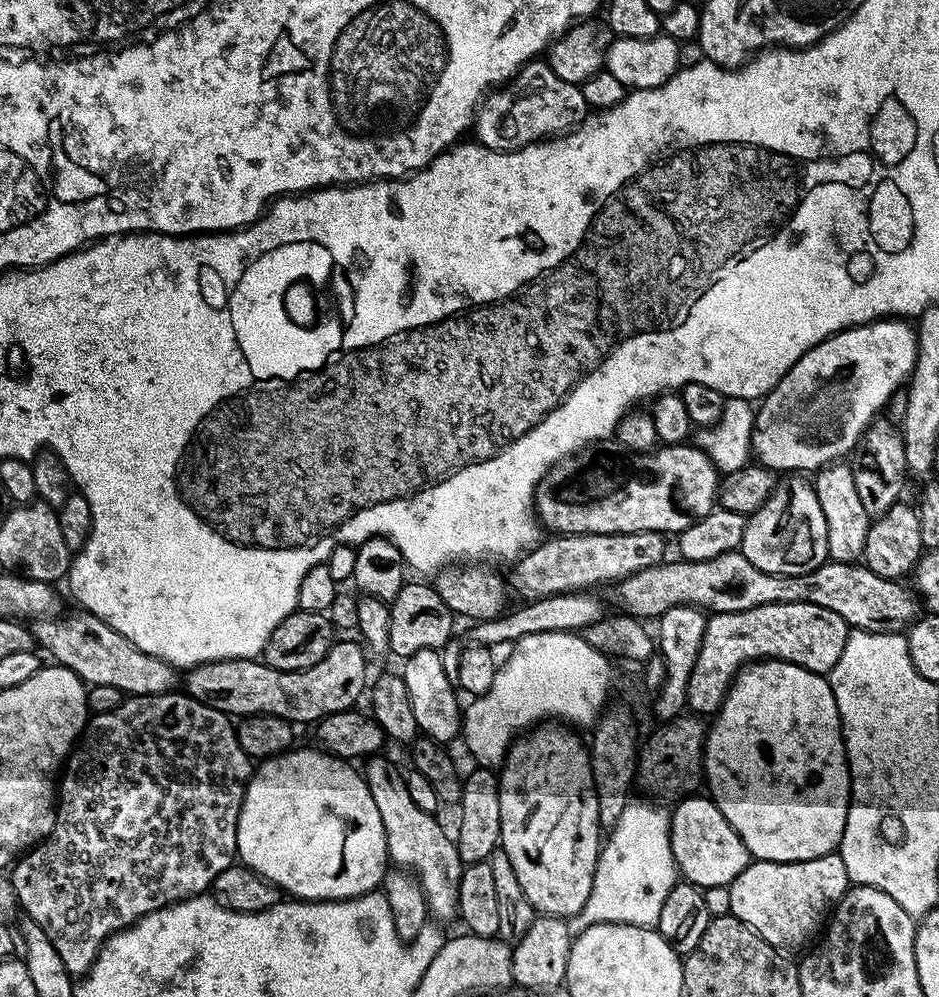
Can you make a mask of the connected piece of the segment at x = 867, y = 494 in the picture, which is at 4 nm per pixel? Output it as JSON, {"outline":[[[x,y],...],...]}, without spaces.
{"outline":[[[885,418],[873,420],[850,453],[850,467],[854,474],[854,490],[858,490],[862,510],[866,510],[870,518],[886,514],[886,510],[890,510],[903,497],[900,495],[904,492],[904,479],[910,476],[906,466],[903,431]]]}

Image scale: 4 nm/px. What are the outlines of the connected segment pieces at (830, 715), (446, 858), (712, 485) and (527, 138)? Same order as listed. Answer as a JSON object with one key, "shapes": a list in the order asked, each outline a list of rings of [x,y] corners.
{"shapes":[[[[757,660],[740,669],[732,681],[732,689],[726,694],[724,704],[711,721],[704,742],[704,780],[710,798],[722,810],[726,822],[734,826],[738,838],[746,842],[746,850],[757,860],[770,862],[802,862],[822,858],[837,851],[840,839],[846,830],[848,801],[850,799],[850,777],[848,775],[848,758],[844,755],[844,734],[840,726],[838,706],[834,702],[832,685],[821,673],[811,672],[797,664],[785,660]]],[[[384,754],[373,755],[367,763],[362,768],[362,775],[386,830],[389,861],[411,872],[420,881],[429,913],[435,919],[437,916],[440,920],[455,921],[458,916],[458,882],[462,871],[455,839],[444,833],[443,826],[435,820],[437,817],[433,813],[418,808],[407,790],[405,773],[400,773]]],[[[600,442],[548,469],[536,488],[534,511],[552,534],[679,534],[717,507],[720,481],[708,455],[688,442],[636,455],[615,442]]],[[[529,62],[512,77],[510,81],[512,92],[492,90],[487,93],[486,99],[481,103],[474,116],[475,139],[487,148],[499,152],[516,152],[528,144],[541,143],[545,138],[556,138],[561,134],[579,126],[589,115],[588,103],[582,98],[579,87],[570,82],[562,82],[558,74],[546,62]]]]}

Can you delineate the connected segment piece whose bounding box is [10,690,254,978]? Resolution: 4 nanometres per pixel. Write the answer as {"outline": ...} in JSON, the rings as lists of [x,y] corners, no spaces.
{"outline":[[[180,690],[163,692],[157,696],[128,696],[121,699],[119,706],[106,714],[95,714],[89,719],[78,743],[73,747],[58,784],[58,807],[56,825],[49,836],[24,853],[15,861],[10,879],[19,907],[27,919],[32,920],[50,938],[58,958],[74,978],[83,977],[92,968],[92,963],[100,953],[100,947],[123,928],[138,923],[142,917],[157,912],[178,900],[189,900],[191,896],[207,893],[214,878],[222,874],[237,859],[236,831],[238,814],[244,801],[244,789],[254,771],[253,761],[249,760],[246,750],[238,746],[238,738],[233,721],[227,715],[214,710],[209,704],[198,702]]]}

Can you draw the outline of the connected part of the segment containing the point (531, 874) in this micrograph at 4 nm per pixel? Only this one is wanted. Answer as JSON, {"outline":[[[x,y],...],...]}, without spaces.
{"outline":[[[556,722],[533,727],[509,747],[498,772],[502,810],[499,847],[506,850],[506,858],[510,858],[510,866],[514,866],[514,875],[537,913],[565,918],[576,916],[578,910],[586,906],[602,847],[598,798],[594,778],[591,777],[589,749],[585,741],[580,741],[571,731],[575,732],[571,727]]]}

